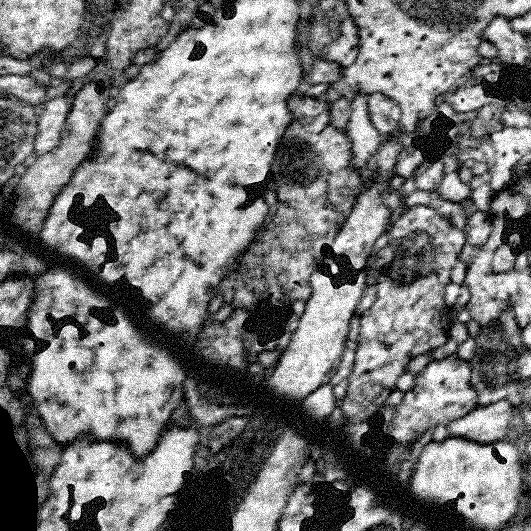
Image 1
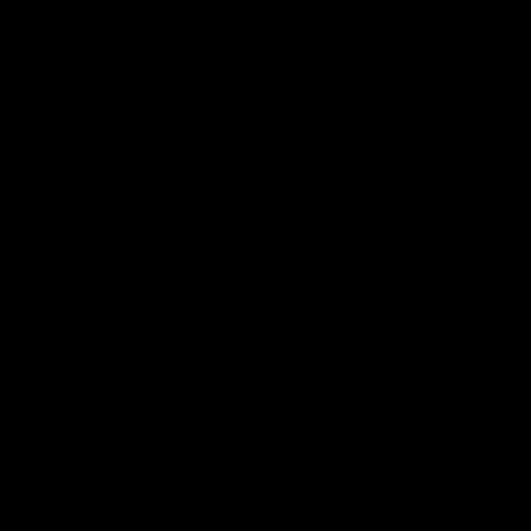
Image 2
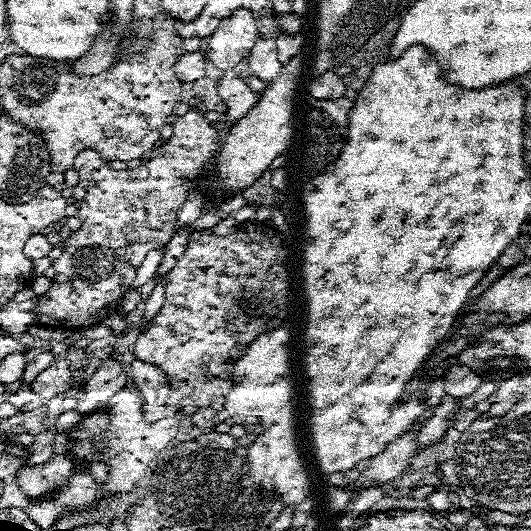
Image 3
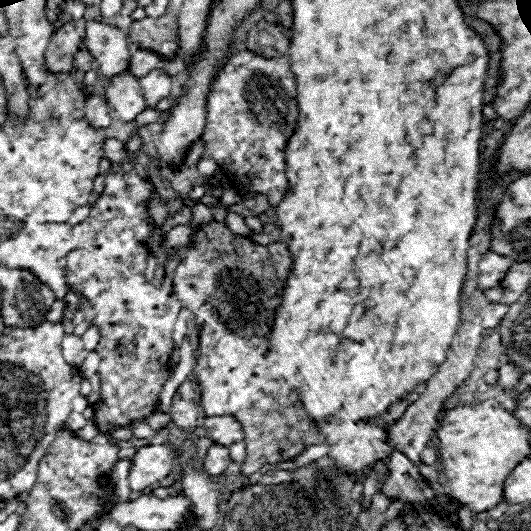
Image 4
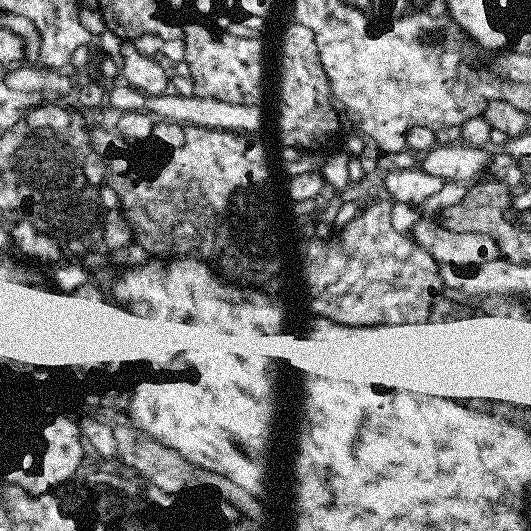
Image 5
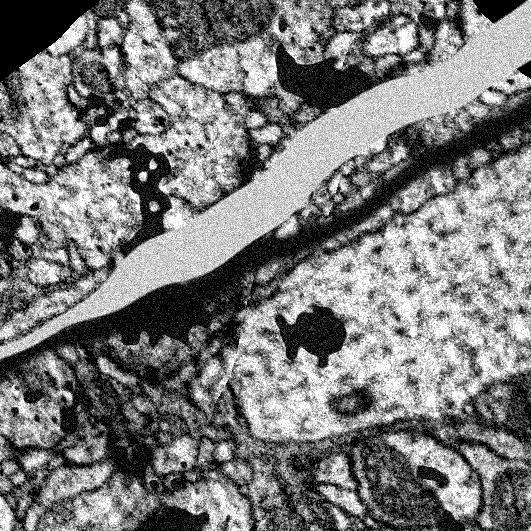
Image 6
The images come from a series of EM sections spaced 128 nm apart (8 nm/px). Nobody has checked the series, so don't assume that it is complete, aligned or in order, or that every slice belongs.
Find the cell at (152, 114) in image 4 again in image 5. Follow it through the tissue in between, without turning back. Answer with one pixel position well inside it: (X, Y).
(364, 272)

